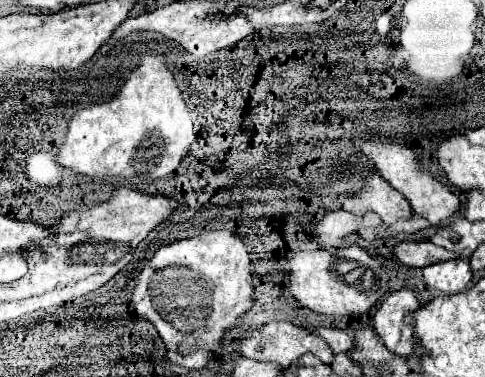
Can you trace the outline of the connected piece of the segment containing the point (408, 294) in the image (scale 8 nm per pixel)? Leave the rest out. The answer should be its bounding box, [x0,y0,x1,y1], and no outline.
[374,286,420,356]

